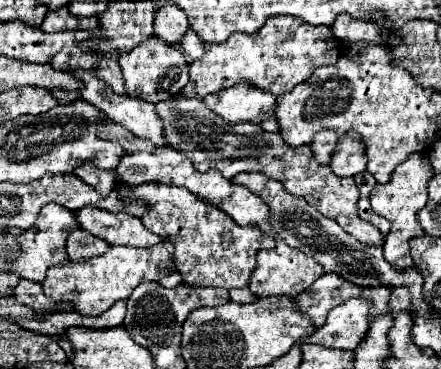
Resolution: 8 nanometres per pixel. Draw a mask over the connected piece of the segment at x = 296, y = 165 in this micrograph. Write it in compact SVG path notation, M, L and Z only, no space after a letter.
M168 98L156 104L156 114L164 122L164 138L168 146L188 154L198 172L218 170L224 178L234 178L240 172L266 174L268 178L282 182L290 194L304 198L318 212L336 220L350 236L354 236L362 244L382 246L384 240L376 226L364 222L356 214L358 186L354 178L338 178L336 174L332 174L326 164L320 164L312 158L312 150L308 146L284 146L278 134L270 134L254 122L226 122L220 116L212 114L212 110L200 98Z

